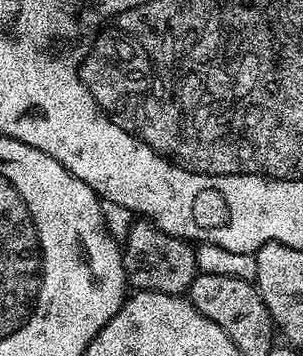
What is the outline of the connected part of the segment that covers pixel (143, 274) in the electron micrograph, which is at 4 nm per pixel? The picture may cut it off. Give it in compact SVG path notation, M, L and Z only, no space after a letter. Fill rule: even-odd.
M144 218L138 219L131 228L131 234L123 242L121 254L128 287L133 290L172 296L188 293L191 282L199 275L194 249L190 241L167 234Z

